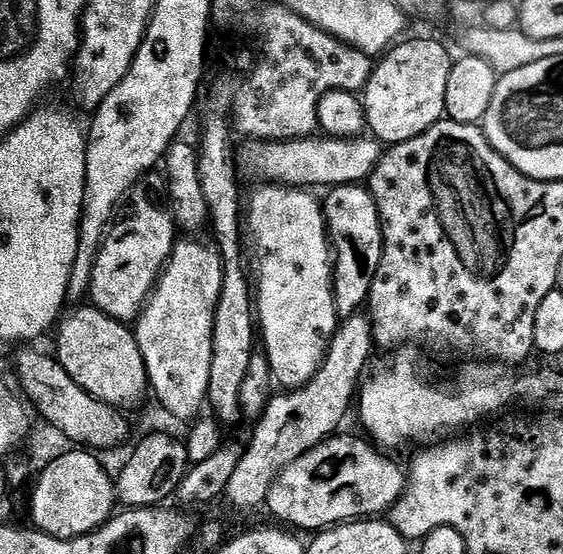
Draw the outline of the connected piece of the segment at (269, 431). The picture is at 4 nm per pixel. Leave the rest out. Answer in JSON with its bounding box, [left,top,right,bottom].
[224,312,373,510]

